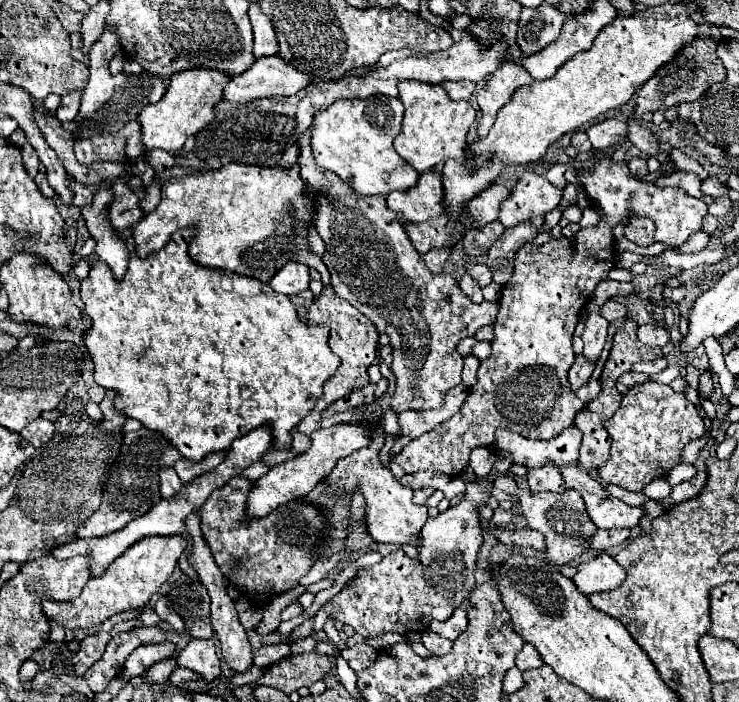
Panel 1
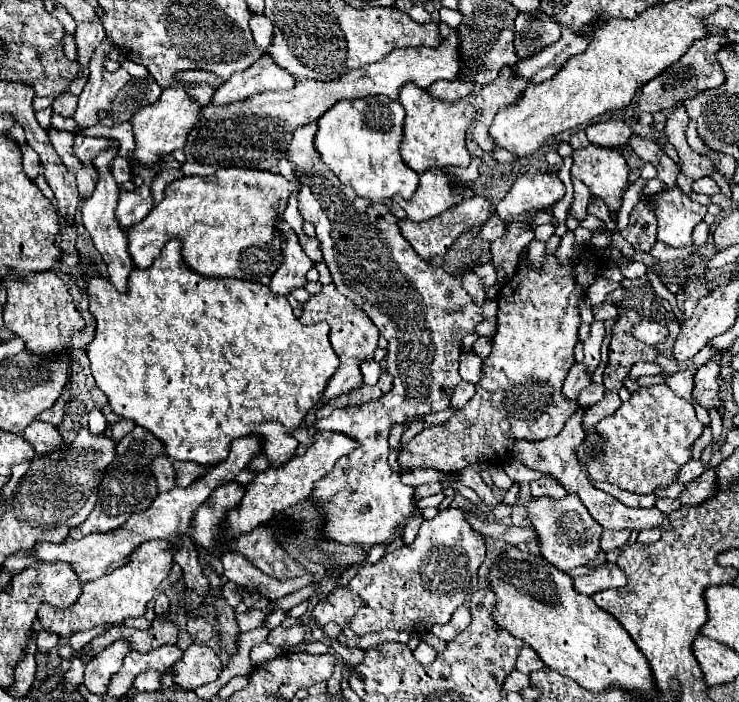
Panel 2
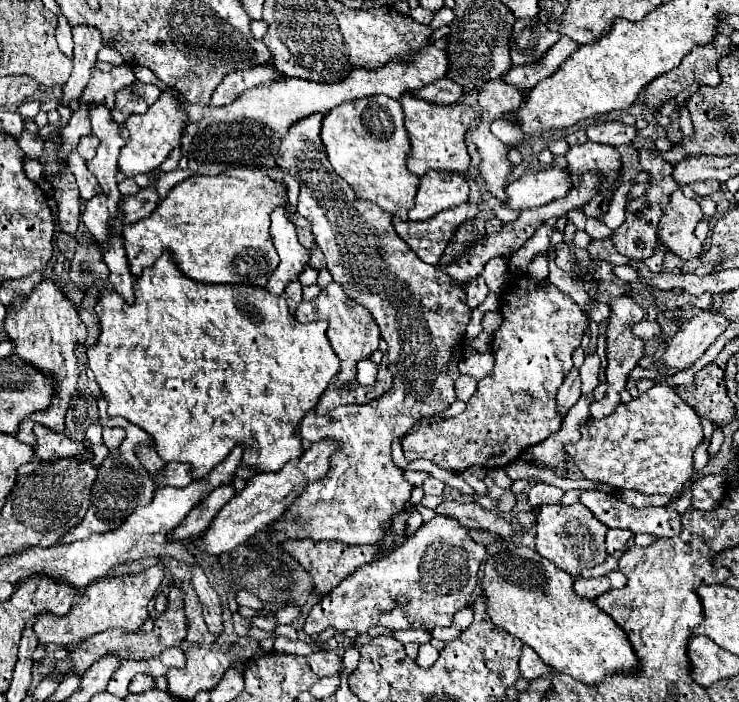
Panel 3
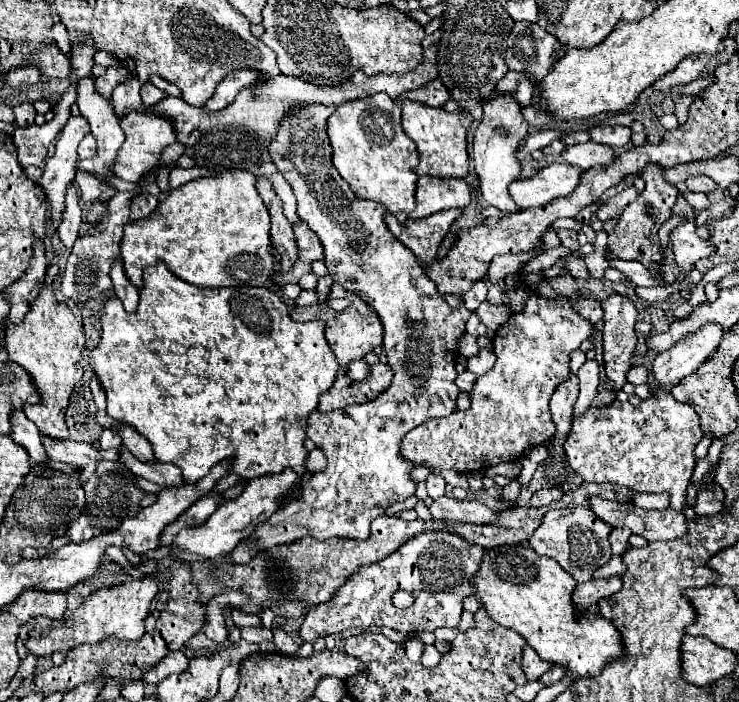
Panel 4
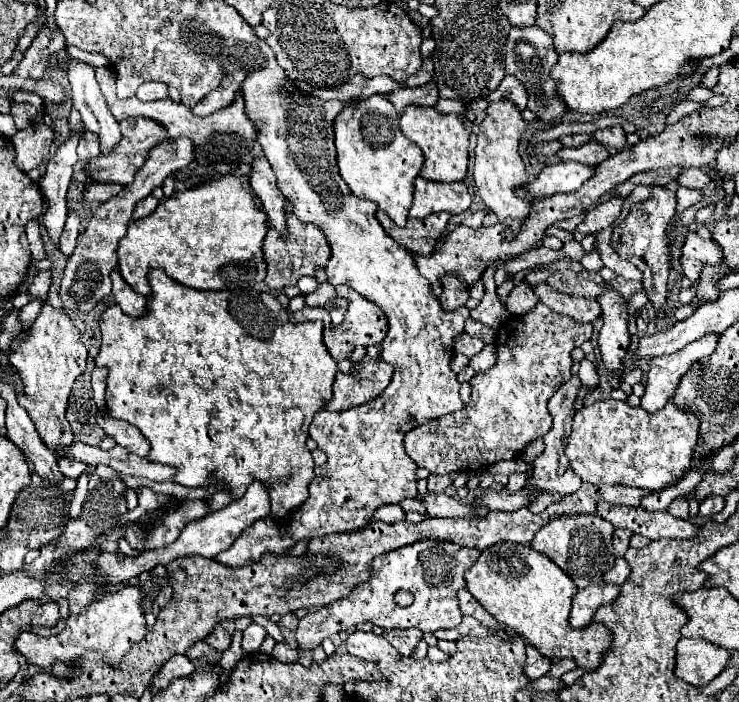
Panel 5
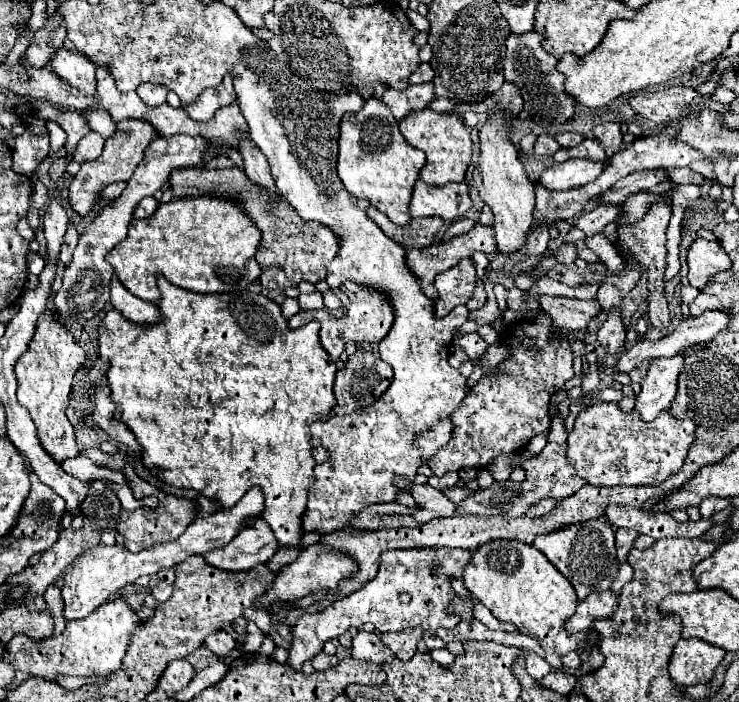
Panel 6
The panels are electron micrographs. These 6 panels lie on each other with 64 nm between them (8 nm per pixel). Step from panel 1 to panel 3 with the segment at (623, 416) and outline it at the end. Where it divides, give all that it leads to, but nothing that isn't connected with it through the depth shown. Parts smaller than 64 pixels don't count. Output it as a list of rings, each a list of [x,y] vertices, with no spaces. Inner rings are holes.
[[[654,386],[640,394],[638,400],[620,404],[612,414],[604,418],[588,418],[580,426],[580,440],[566,444],[566,454],[574,460],[586,480],[612,484],[624,490],[636,490],[642,494],[668,494],[680,498],[682,488],[694,476],[692,452],[702,442],[702,424],[696,412],[678,398],[670,386]]]

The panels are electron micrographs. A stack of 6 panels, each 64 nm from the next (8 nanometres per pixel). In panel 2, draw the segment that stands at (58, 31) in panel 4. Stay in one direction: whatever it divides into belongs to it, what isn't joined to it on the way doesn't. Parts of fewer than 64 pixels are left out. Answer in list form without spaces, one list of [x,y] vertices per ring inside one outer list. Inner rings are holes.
[[[65,33],[64,38],[62,40],[62,48],[66,55],[66,57],[71,60],[75,61],[77,58],[77,49],[74,38],[72,34]]]

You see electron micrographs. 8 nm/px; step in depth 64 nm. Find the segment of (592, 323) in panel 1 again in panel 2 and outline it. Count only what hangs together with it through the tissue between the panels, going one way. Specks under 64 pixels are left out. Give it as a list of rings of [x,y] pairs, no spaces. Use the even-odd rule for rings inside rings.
[[[594,320],[590,338],[584,342],[584,366],[586,366],[588,374],[590,374],[590,378],[592,378],[594,370],[600,364],[600,344],[602,344],[602,338],[604,338],[604,326],[602,326],[602,322]]]

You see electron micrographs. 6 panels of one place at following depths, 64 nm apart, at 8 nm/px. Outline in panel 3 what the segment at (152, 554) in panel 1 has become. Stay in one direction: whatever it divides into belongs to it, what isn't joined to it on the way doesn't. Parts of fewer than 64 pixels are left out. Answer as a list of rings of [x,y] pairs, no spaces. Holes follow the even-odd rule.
[[[156,564],[138,574],[130,574],[122,578],[106,578],[106,580],[90,584],[88,590],[82,594],[80,602],[72,606],[72,610],[66,616],[52,616],[52,614],[38,616],[34,624],[34,634],[38,638],[38,644],[68,648],[74,642],[82,642],[84,638],[90,638],[110,628],[122,628],[126,632],[140,632],[144,620],[148,618],[146,606],[154,598],[162,578],[164,578],[164,566]]]

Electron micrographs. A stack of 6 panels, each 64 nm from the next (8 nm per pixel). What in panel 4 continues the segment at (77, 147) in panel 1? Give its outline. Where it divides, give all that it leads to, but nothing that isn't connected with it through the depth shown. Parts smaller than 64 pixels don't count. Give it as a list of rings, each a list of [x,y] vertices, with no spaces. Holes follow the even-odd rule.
[[[86,134],[78,146],[78,156],[80,158],[92,158],[94,156],[94,136]]]

